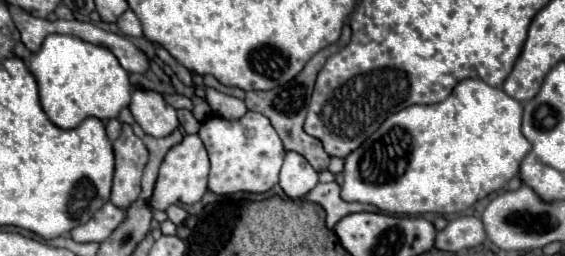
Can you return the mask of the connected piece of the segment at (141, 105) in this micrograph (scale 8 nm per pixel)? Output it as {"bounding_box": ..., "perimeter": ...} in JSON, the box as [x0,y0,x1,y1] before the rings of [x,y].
{"bounding_box":[130,91,178,137],"perimeter":[[[140,91],[132,93],[130,111],[136,123],[144,129],[144,133],[152,137],[170,135],[178,127],[176,109],[168,105],[160,93],[156,91]]]}

